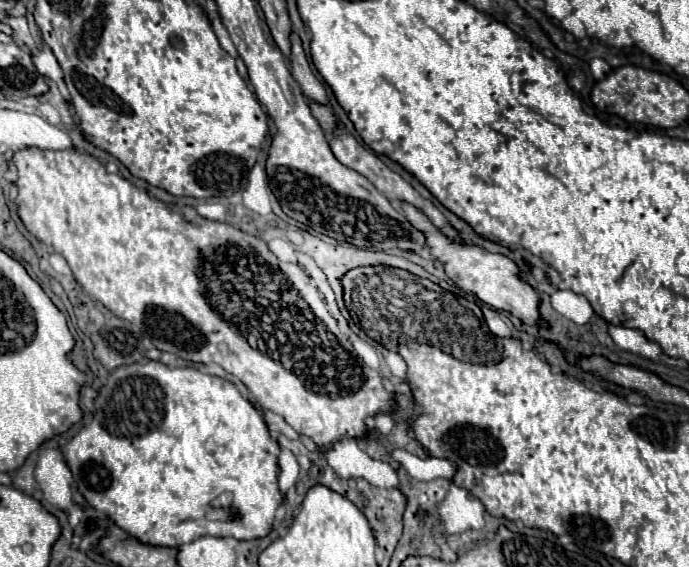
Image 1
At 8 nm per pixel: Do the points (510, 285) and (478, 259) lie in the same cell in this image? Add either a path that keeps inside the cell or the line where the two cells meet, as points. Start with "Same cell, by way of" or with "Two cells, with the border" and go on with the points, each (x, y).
Same cell, by way of (501, 278)

